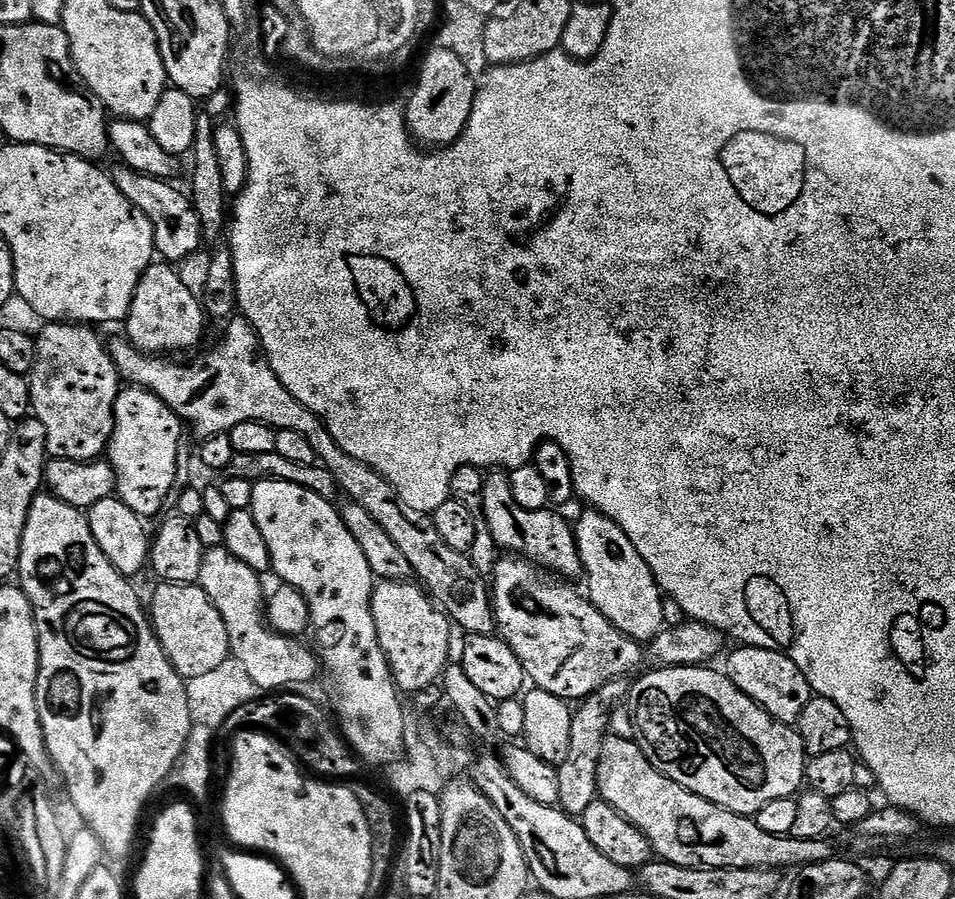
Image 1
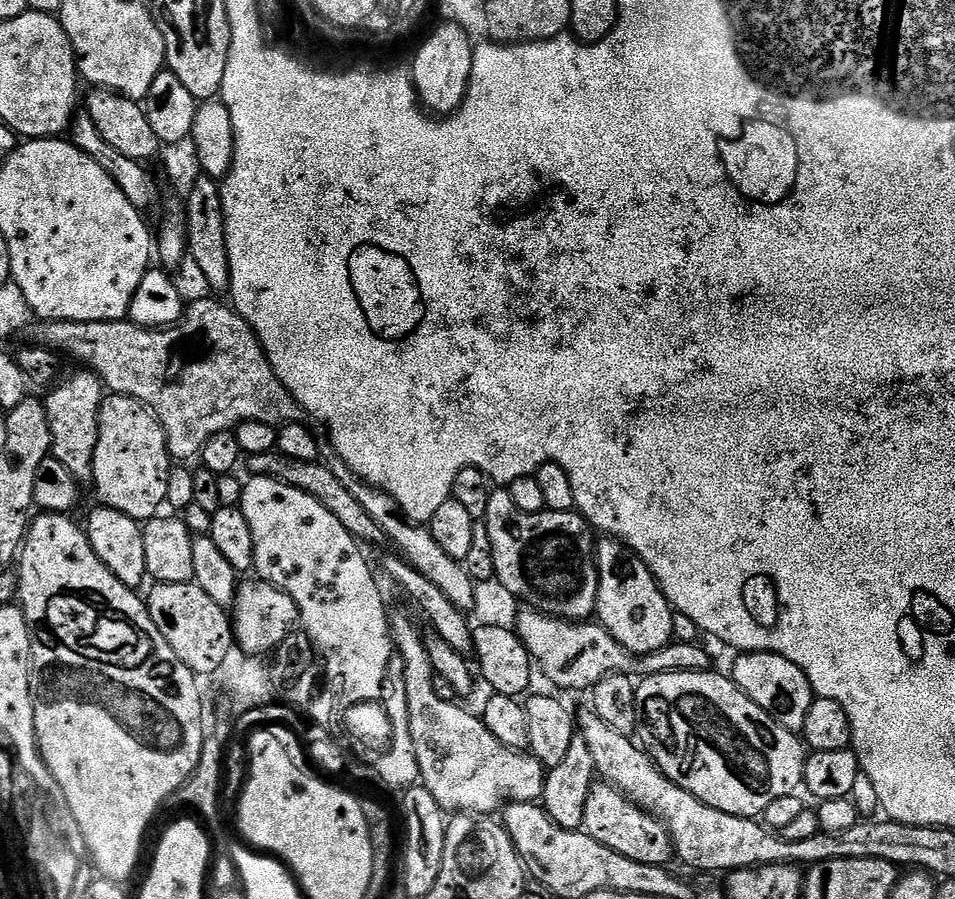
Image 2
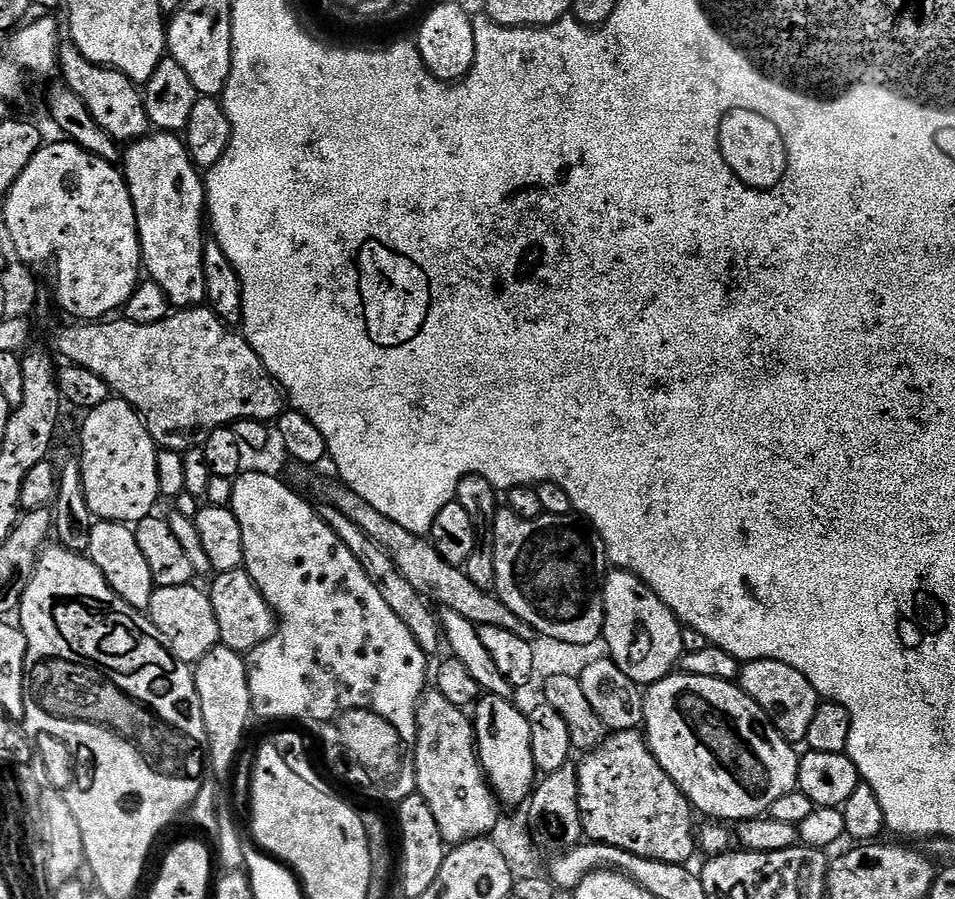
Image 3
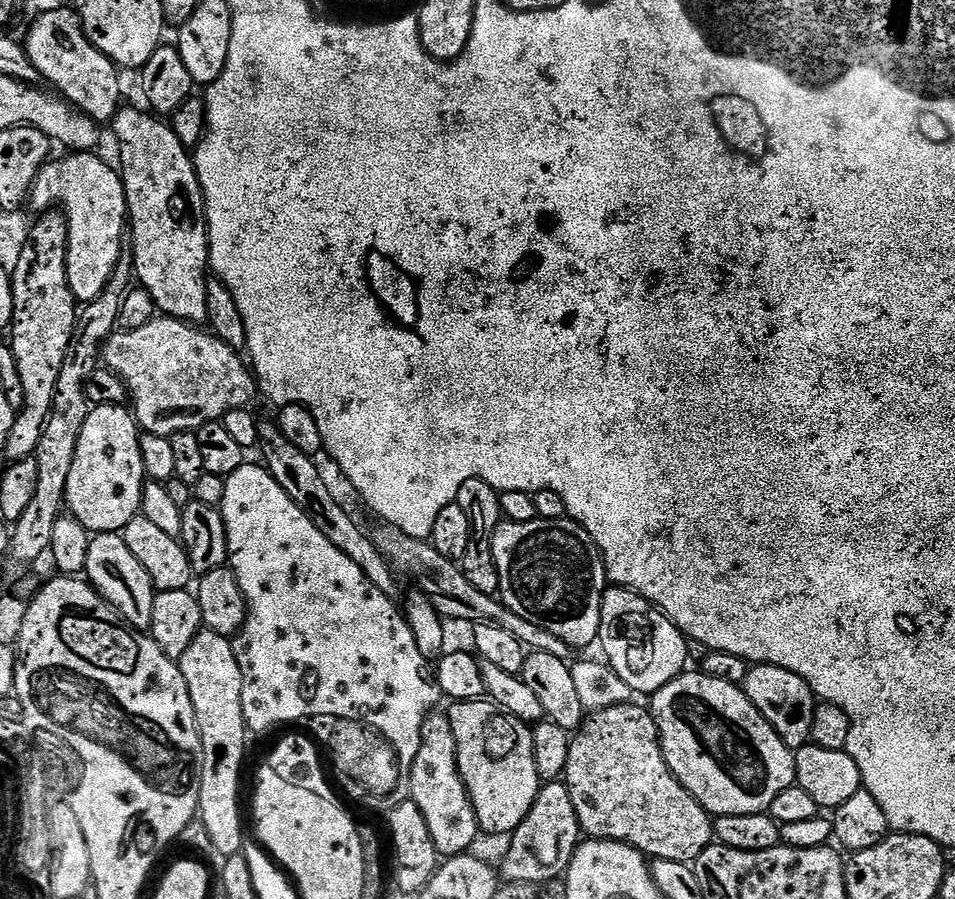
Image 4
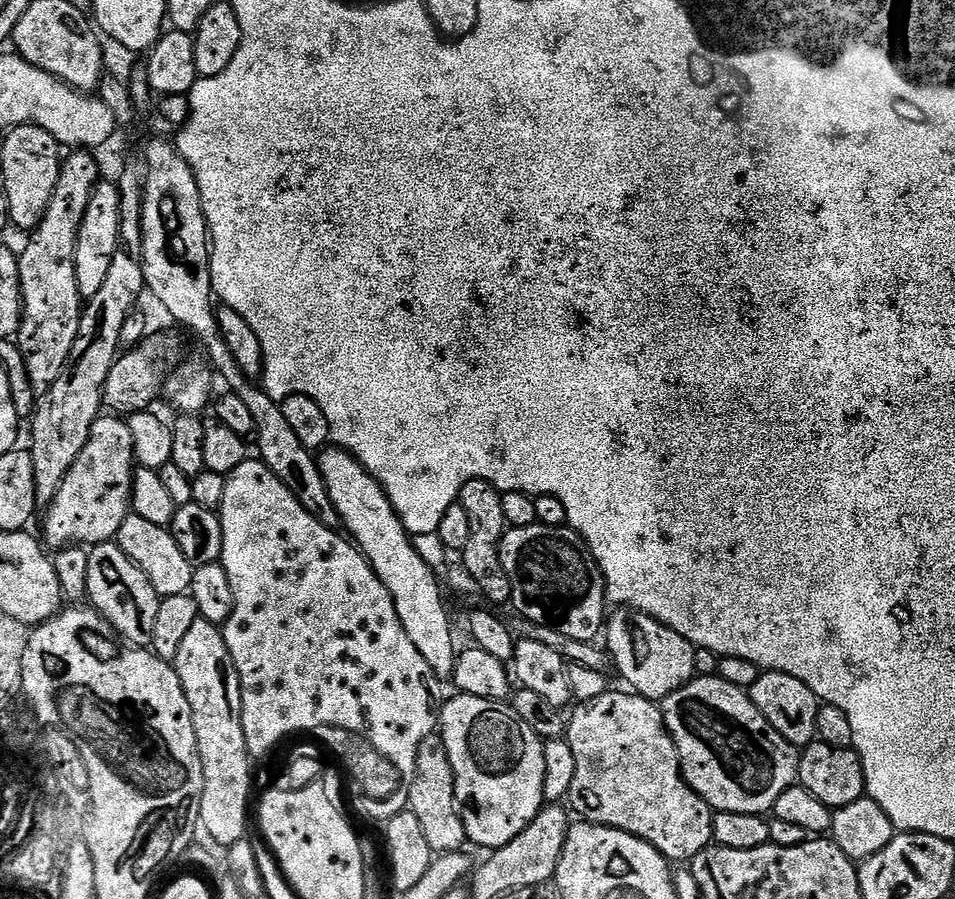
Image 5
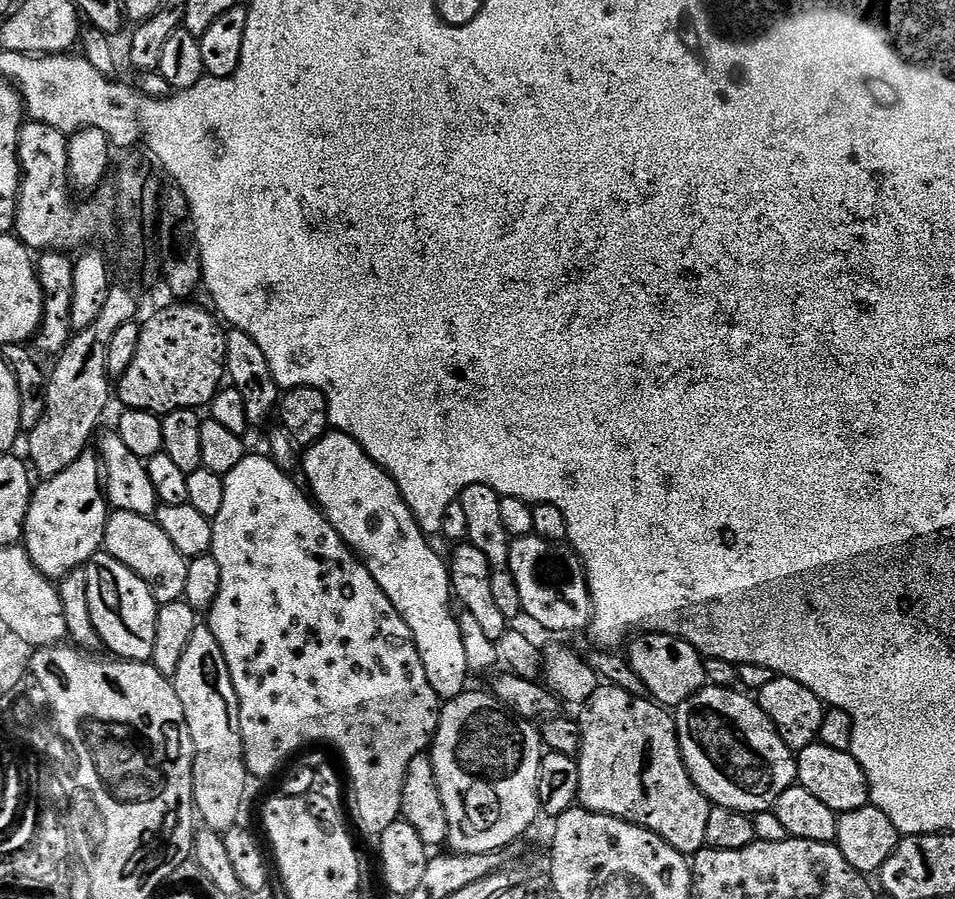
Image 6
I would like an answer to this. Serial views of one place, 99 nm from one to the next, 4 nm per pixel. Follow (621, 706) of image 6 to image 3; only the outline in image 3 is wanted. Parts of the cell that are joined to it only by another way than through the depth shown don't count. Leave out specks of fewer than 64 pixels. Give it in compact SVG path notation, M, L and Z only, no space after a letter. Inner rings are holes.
M636 728L613 731L605 735L604 741L581 760L584 761L576 768L580 791L580 826L589 841L609 844L618 850L658 862L689 863L688 859L698 852L697 817L684 791L672 781L666 770L662 770L658 758L654 758L643 731Z

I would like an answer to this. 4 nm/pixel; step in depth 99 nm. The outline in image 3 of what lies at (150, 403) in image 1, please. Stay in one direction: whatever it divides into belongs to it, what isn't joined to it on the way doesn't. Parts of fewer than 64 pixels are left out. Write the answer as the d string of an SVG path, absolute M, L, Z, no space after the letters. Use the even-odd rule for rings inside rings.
M119 398L104 400L102 406L91 409L85 416L88 417L85 418L84 429L80 432L80 453L78 453L78 459L80 461L80 473L82 474L82 486L86 490L86 502L90 506L93 517L95 517L97 521L109 520L115 524L134 526L142 518L153 515L153 513L157 511L156 500L159 501L161 499L160 487L158 486L158 458L156 457L158 449L154 438L148 433L148 427L144 425L144 420L140 417L140 413L137 412L135 408L130 407L127 402Z

